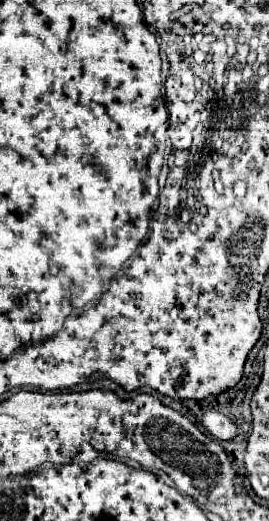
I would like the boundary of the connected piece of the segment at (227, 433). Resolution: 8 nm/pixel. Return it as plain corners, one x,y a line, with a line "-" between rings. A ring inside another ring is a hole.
207,411
203,415
203,427
209,435
213,435
219,441
231,441
237,435
235,423
219,411

